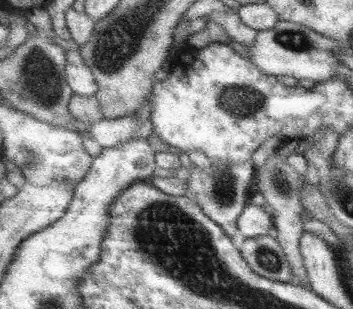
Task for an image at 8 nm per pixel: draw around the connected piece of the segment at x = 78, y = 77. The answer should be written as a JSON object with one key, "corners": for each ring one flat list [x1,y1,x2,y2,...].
{"corners":[[65,50,65,57,67,57,65,75,74,94,96,96,100,86,91,65,83,58,82,50]]}

